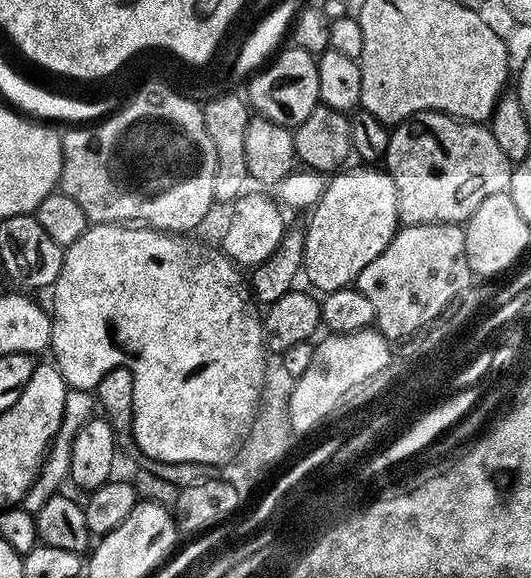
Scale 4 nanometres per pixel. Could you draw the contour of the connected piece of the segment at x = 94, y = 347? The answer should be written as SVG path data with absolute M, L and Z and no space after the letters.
M98 222L87 228L80 242L65 249L64 270L60 270L60 278L54 283L52 289L54 333L50 339L49 351L54 352L53 363L66 379L67 385L80 392L94 392L112 370L129 369L134 375L132 385L132 401L135 404L134 438L146 459L173 464L212 465L223 468L235 458L243 444L246 443L261 406L261 394L264 390L263 367L268 357L263 313L260 311L258 301L254 298L247 277L246 280L242 277L243 269L235 264L225 252L217 247L214 249L209 248L206 244L197 244L196 241L190 240L194 238L186 234L171 234L155 230L150 226L147 228L134 227L138 226L127 226L122 222Z

